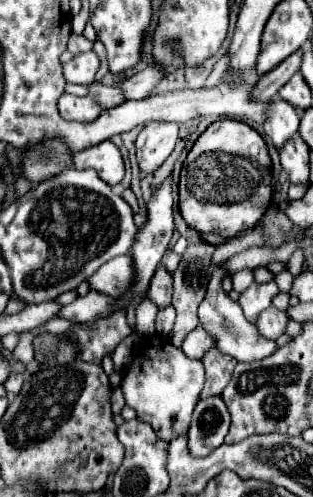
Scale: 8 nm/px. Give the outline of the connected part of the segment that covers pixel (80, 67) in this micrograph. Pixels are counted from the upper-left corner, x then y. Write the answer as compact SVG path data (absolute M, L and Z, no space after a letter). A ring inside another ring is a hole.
M93 51L81 53L81 55L75 55L69 63L63 65L63 77L65 77L67 83L89 85L89 83L93 83L91 79L95 79L97 67L99 67L99 59Z

